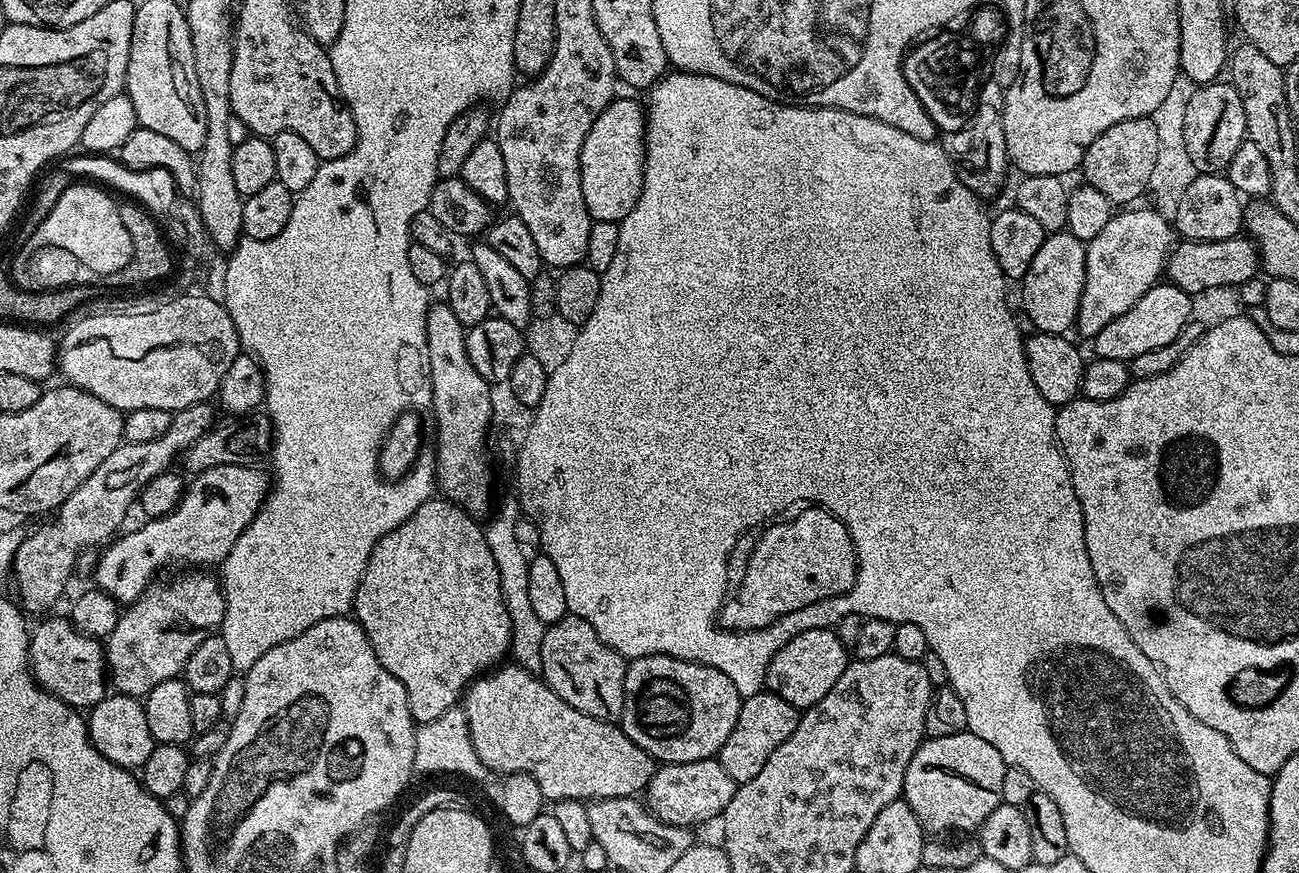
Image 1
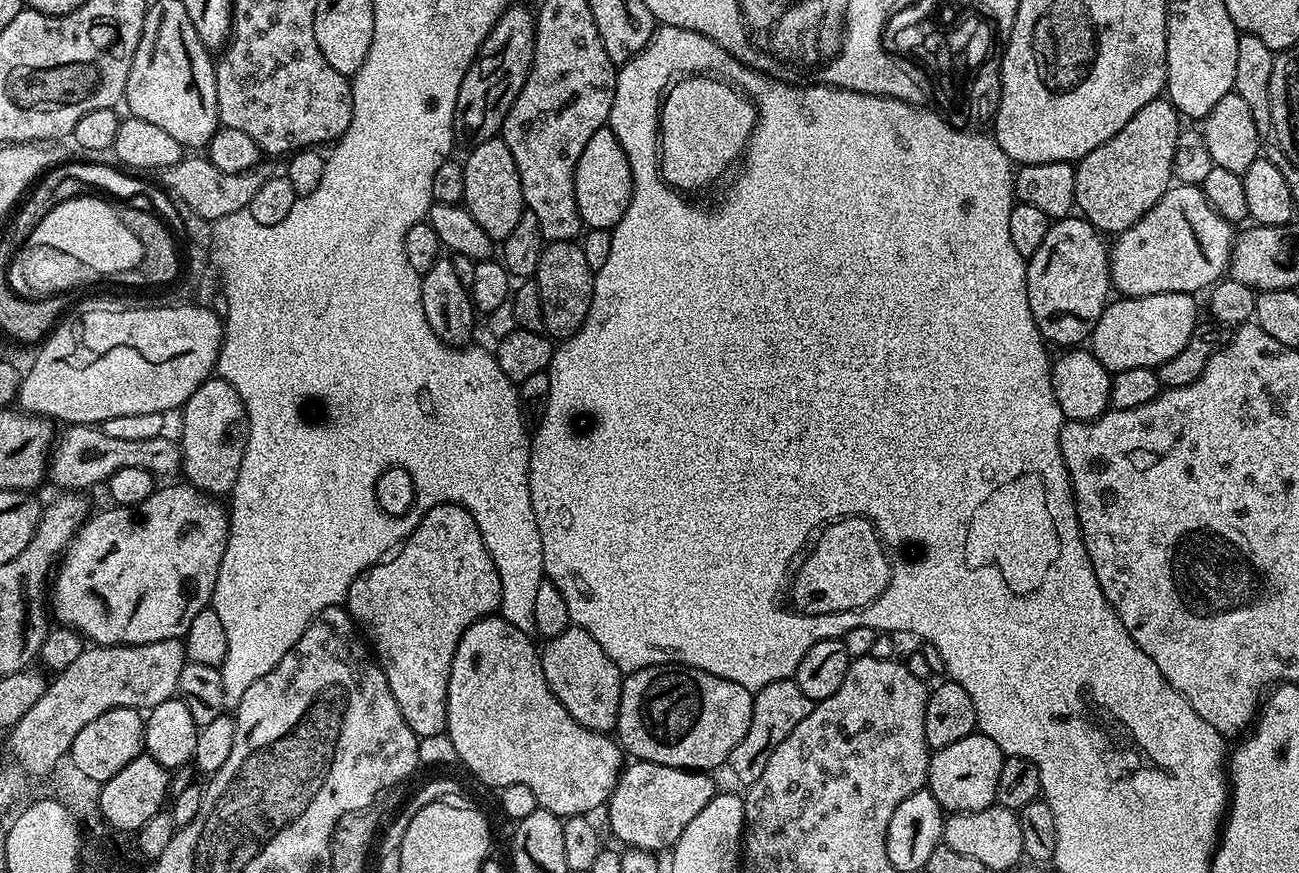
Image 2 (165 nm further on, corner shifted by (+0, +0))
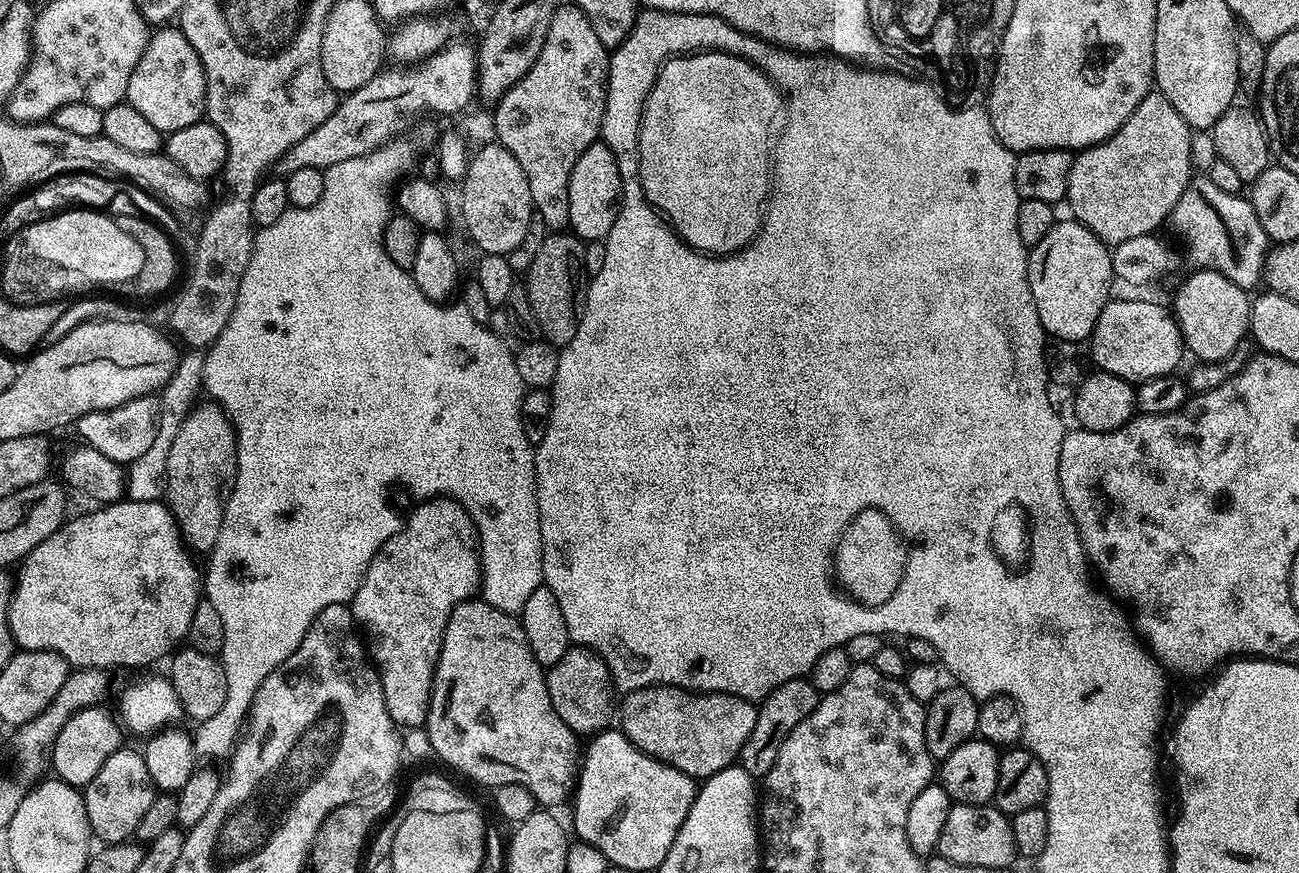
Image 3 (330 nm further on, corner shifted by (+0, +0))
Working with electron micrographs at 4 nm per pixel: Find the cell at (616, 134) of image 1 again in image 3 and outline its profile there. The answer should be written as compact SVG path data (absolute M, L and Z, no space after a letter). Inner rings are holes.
M602 142L589 146L574 162L574 170L570 170L570 218L568 223L571 231L585 242L600 242L607 237L609 230L614 226L616 215L620 209L620 191L622 178L618 174L618 162L614 154Z

